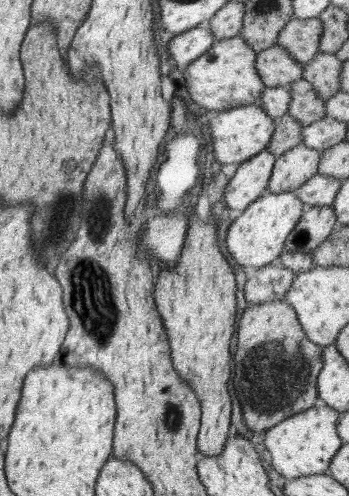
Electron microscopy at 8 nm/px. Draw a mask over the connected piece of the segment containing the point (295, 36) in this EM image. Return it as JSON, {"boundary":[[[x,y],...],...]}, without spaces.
{"boundary":[[[293,17],[280,31],[277,45],[284,48],[300,64],[310,61],[319,52],[323,30],[319,18],[298,19]]]}

